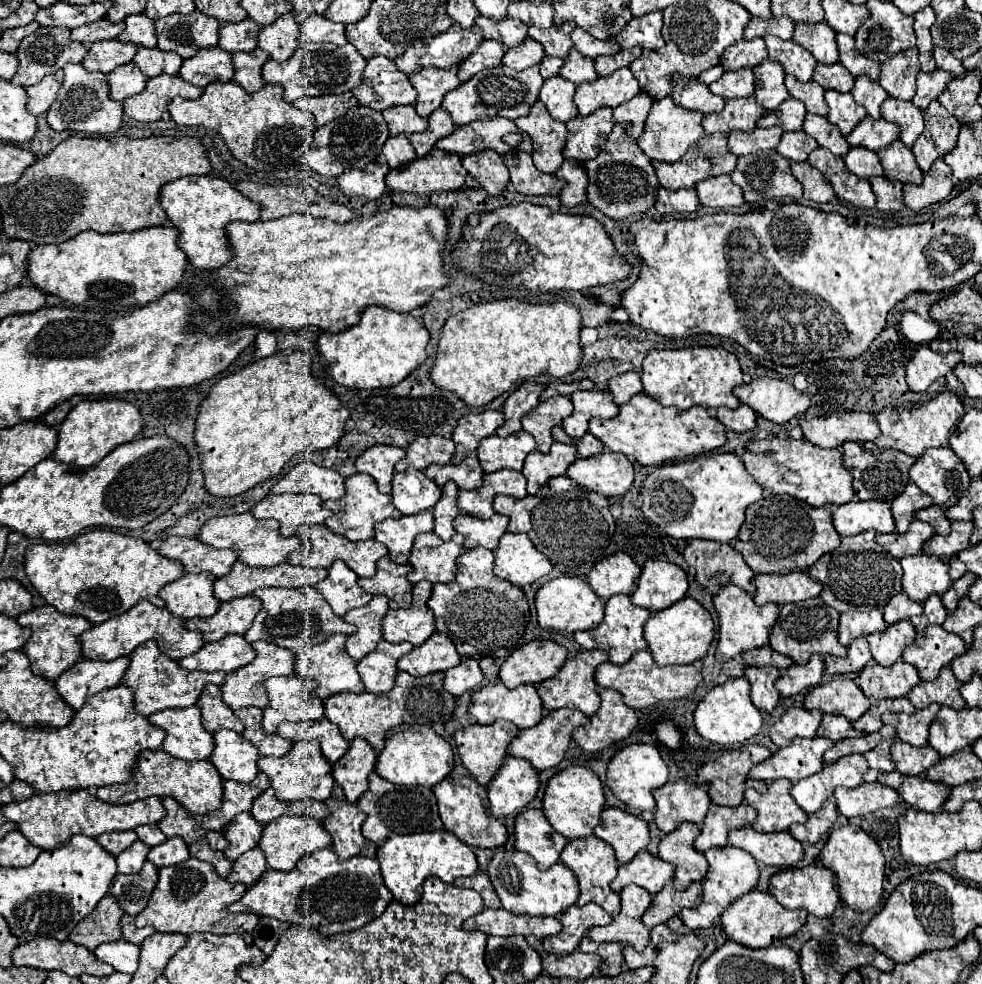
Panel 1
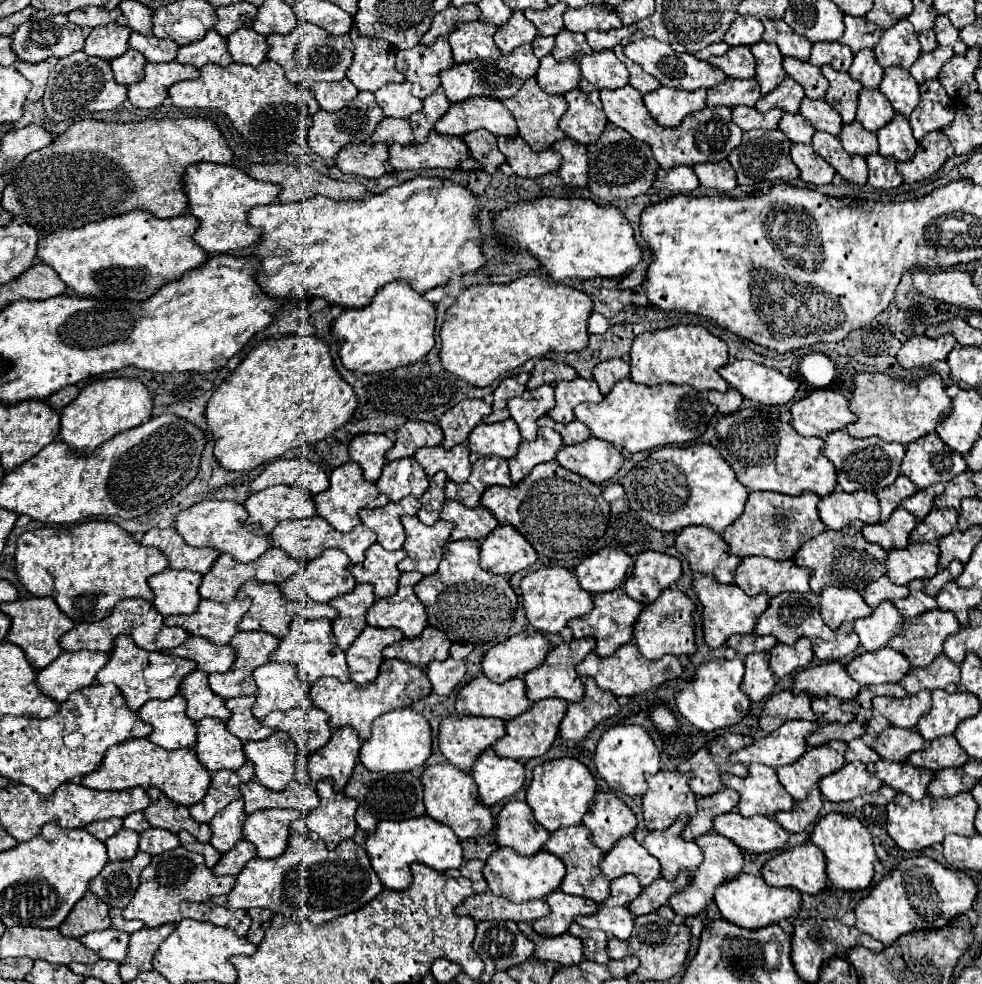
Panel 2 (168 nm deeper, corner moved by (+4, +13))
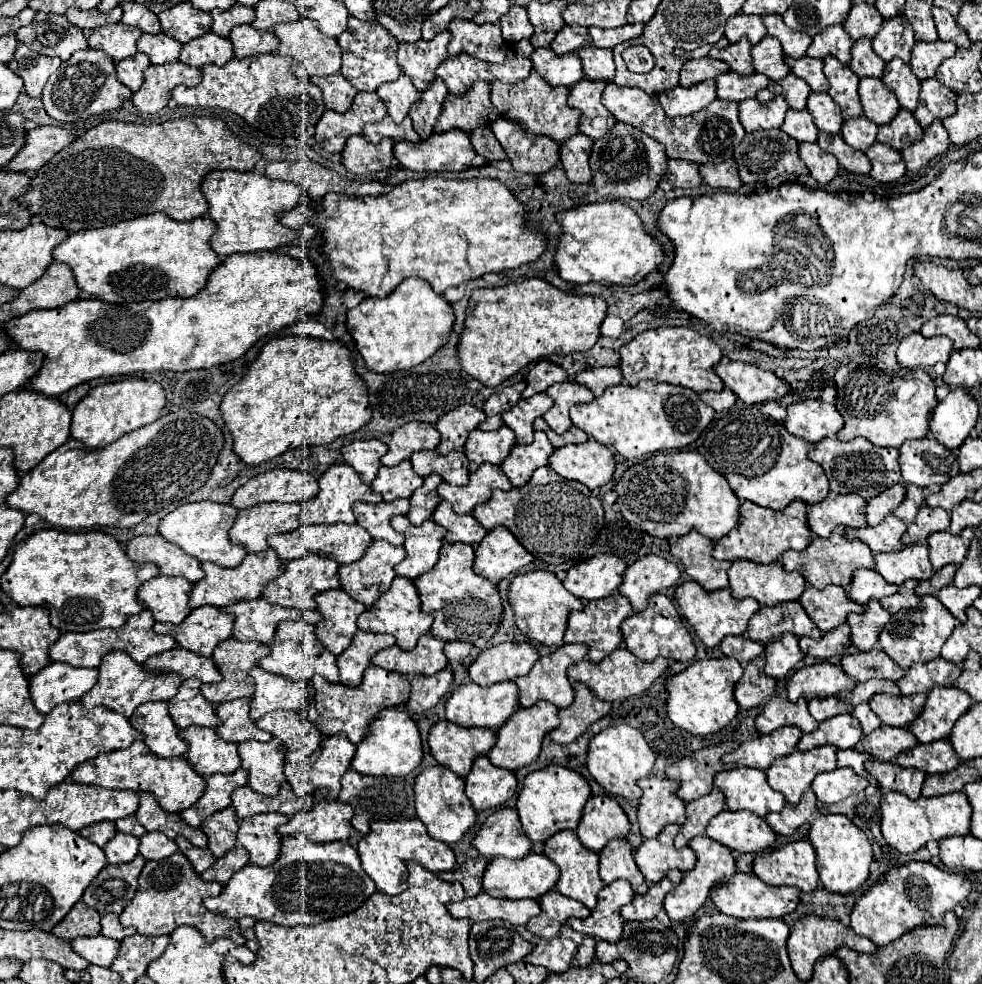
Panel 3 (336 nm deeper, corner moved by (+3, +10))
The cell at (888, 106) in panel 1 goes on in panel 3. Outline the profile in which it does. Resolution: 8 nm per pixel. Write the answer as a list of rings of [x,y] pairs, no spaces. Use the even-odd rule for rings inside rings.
[[[893,59],[891,63],[885,65],[881,81],[899,99],[899,105],[903,109],[915,111],[917,99],[919,99],[921,81],[913,75],[909,63],[903,63],[901,59]]]

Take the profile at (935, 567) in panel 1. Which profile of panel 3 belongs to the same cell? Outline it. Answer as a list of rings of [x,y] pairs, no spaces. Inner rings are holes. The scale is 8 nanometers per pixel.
[[[925,543],[907,545],[897,553],[875,555],[875,571],[879,571],[883,579],[895,585],[903,585],[907,579],[925,581],[935,573],[929,561],[929,547]]]

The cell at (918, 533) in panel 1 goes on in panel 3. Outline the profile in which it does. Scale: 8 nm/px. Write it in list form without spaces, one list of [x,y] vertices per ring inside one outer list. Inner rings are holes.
[[[887,515],[887,519],[883,519],[883,523],[879,523],[877,527],[847,529],[847,535],[851,539],[861,539],[877,555],[877,553],[887,553],[887,551],[901,551],[905,547],[901,543],[901,537],[905,531],[907,531],[907,525],[899,517]]]

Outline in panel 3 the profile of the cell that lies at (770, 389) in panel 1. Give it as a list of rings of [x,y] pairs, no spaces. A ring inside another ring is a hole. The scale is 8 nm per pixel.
[[[723,359],[715,367],[715,373],[747,405],[779,401],[791,391],[785,379],[779,379],[775,373],[743,361]]]

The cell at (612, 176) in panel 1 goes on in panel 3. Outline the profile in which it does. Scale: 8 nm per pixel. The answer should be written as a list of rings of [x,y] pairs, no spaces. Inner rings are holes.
[[[615,123],[609,137],[597,139],[589,157],[591,169],[593,169],[593,187],[601,197],[617,197],[617,199],[647,199],[661,177],[667,173],[667,155],[665,147],[645,135],[643,131],[637,131],[631,125]]]

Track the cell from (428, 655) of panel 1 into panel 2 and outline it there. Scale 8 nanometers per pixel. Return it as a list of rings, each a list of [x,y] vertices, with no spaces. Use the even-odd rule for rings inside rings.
[[[426,626],[424,632],[414,638],[414,640],[400,640],[390,644],[388,648],[384,648],[382,656],[384,658],[398,658],[416,666],[426,666],[432,660],[446,660],[450,654],[450,640],[446,636],[446,632],[434,628],[434,626]]]

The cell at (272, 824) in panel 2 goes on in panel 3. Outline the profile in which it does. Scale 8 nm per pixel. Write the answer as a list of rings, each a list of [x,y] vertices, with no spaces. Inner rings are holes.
[[[259,813],[241,821],[237,841],[249,851],[249,863],[273,865],[281,853],[281,837],[277,827],[287,823],[289,817],[281,813]]]

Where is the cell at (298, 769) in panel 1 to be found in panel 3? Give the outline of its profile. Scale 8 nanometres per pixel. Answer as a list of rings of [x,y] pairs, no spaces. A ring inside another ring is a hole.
[[[277,737],[267,743],[245,741],[239,745],[241,767],[249,771],[249,787],[263,795],[279,795],[279,787],[285,781],[283,765],[285,751]]]

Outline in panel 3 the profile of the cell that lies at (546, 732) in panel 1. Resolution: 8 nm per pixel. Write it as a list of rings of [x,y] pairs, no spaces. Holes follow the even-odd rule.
[[[539,701],[533,707],[527,709],[519,709],[513,717],[509,717],[497,731],[497,743],[495,747],[489,751],[489,759],[493,765],[503,767],[503,769],[519,769],[525,767],[529,763],[533,763],[541,751],[541,743],[543,737],[553,731],[555,727],[559,727],[559,709],[549,703],[549,701]]]

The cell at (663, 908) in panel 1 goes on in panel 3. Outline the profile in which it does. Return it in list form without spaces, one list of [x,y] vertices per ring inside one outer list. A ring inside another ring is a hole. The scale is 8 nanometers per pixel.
[[[665,877],[663,881],[651,885],[645,895],[635,895],[635,899],[621,909],[621,917],[625,921],[647,921],[647,919],[653,919],[659,913],[659,909],[663,907],[665,895],[673,887],[675,887],[675,883],[669,877]]]

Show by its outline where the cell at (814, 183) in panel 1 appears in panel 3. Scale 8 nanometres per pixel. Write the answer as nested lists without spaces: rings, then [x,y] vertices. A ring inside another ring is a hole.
[[[801,143],[799,157],[807,165],[811,177],[821,185],[827,185],[839,173],[837,159],[833,155],[821,151],[817,143]]]

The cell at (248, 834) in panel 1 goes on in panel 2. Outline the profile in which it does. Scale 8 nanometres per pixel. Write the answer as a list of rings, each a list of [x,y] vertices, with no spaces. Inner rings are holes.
[[[242,800],[230,802],[222,812],[218,812],[208,822],[208,826],[212,830],[210,844],[222,854],[228,852],[238,840],[242,840],[242,824],[244,824],[244,820],[246,820],[244,802]]]

